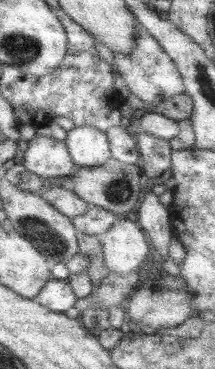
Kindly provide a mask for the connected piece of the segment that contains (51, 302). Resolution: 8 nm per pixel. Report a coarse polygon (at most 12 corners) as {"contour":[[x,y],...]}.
{"contour":[[50,279],[34,300],[65,313],[78,299],[69,282]]}

